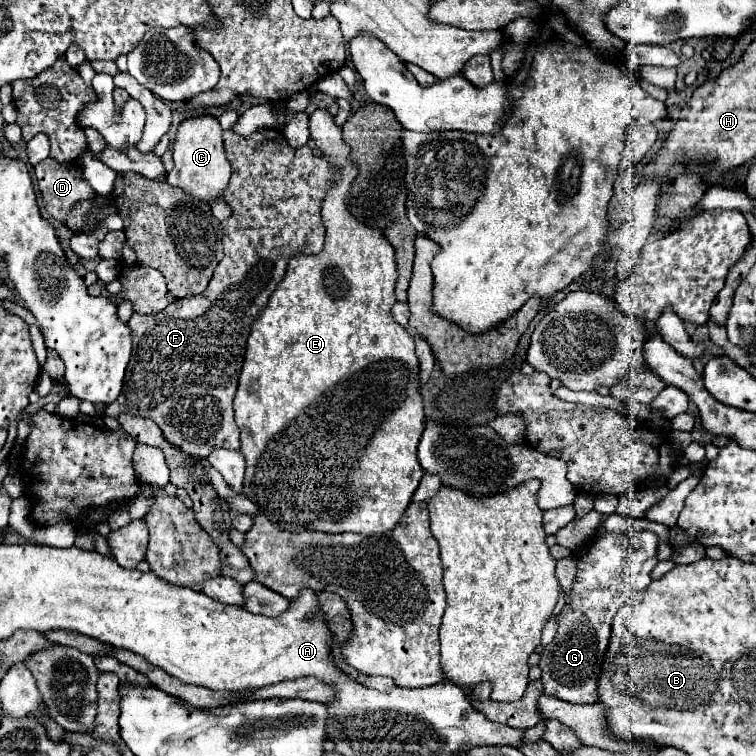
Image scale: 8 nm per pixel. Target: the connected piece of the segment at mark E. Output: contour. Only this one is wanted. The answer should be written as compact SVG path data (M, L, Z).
M316 109L310 115L310 135L316 147L322 151L324 157L330 157L328 163L340 171L340 179L328 189L322 201L322 219L326 225L326 241L324 249L318 255L296 255L286 267L284 279L278 283L274 293L268 299L268 305L262 309L262 315L254 319L250 325L250 335L246 343L244 367L240 373L238 391L234 397L234 413L236 425L240 427L240 453L246 459L246 477L244 477L244 491L242 495L248 497L252 503L258 505L260 513L264 513L272 523L280 525L286 531L298 531L300 527L324 533L360 533L360 535L378 535L390 531L404 515L406 507L412 501L412 495L424 475L418 459L416 447L418 439L424 431L424 409L422 409L422 395L418 389L418 363L414 353L414 337L400 325L394 323L390 309L396 303L394 285L396 285L396 261L394 261L394 247L384 239L382 231L376 227L368 227L360 223L348 209L350 201L350 185L352 179L358 175L358 167L348 159L350 147L342 139L342 129L336 127L334 119L324 109Z

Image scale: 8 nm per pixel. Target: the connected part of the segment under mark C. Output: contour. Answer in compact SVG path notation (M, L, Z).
M194 117L186 119L176 133L174 141L174 169L168 171L168 185L180 187L188 195L210 203L214 199L220 199L228 187L230 181L230 163L226 159L224 143L222 143L222 127L214 117Z

